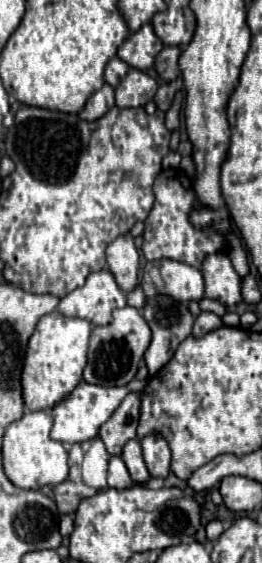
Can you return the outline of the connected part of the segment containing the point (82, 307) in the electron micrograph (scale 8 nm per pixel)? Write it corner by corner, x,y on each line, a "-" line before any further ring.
103,269
91,273
83,287
67,293
57,311
65,317
79,317
93,325
107,325
111,321
111,311
115,307
125,307
127,295
115,283
111,271

